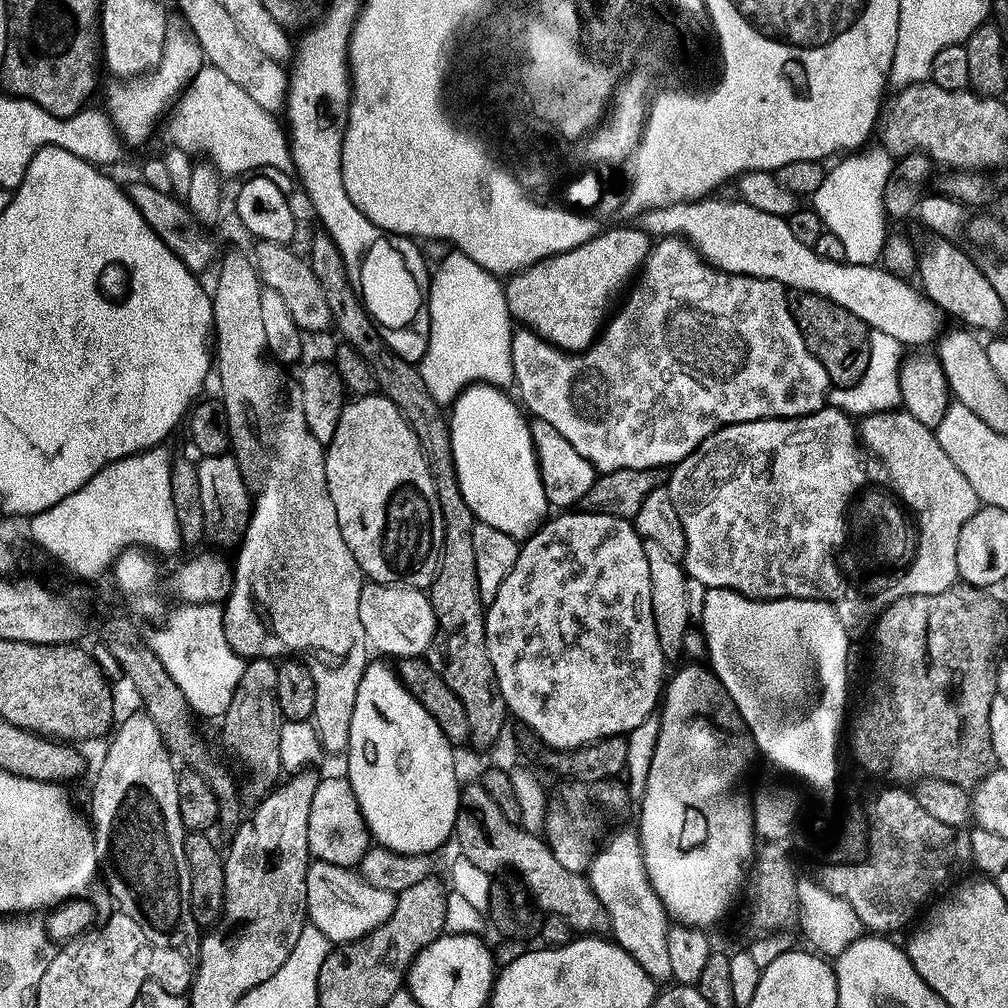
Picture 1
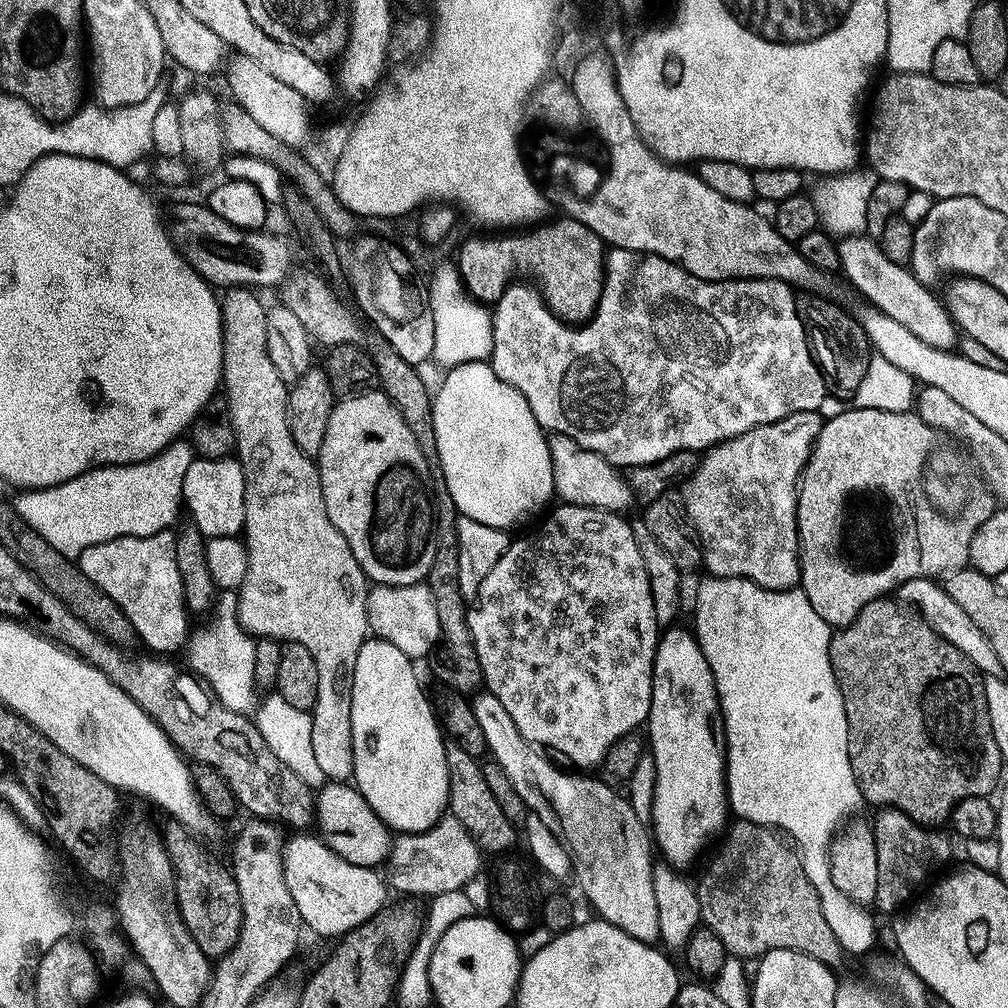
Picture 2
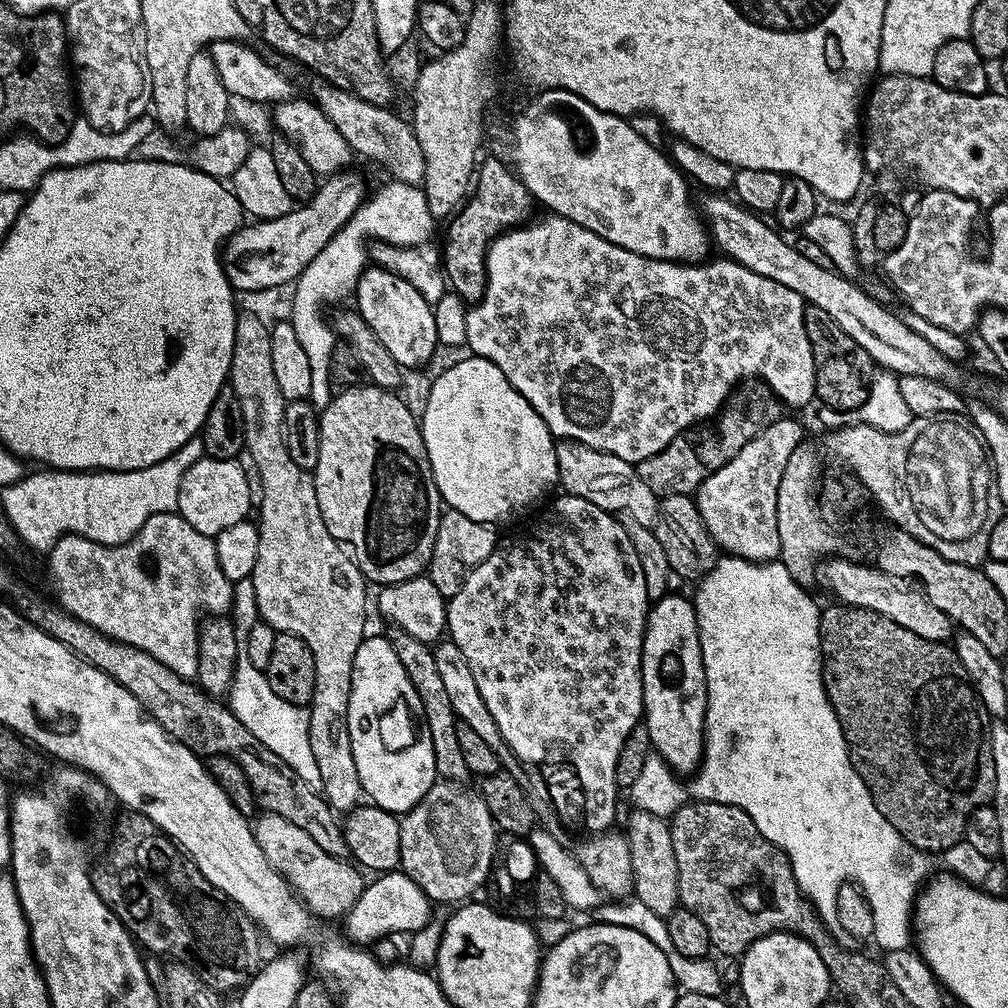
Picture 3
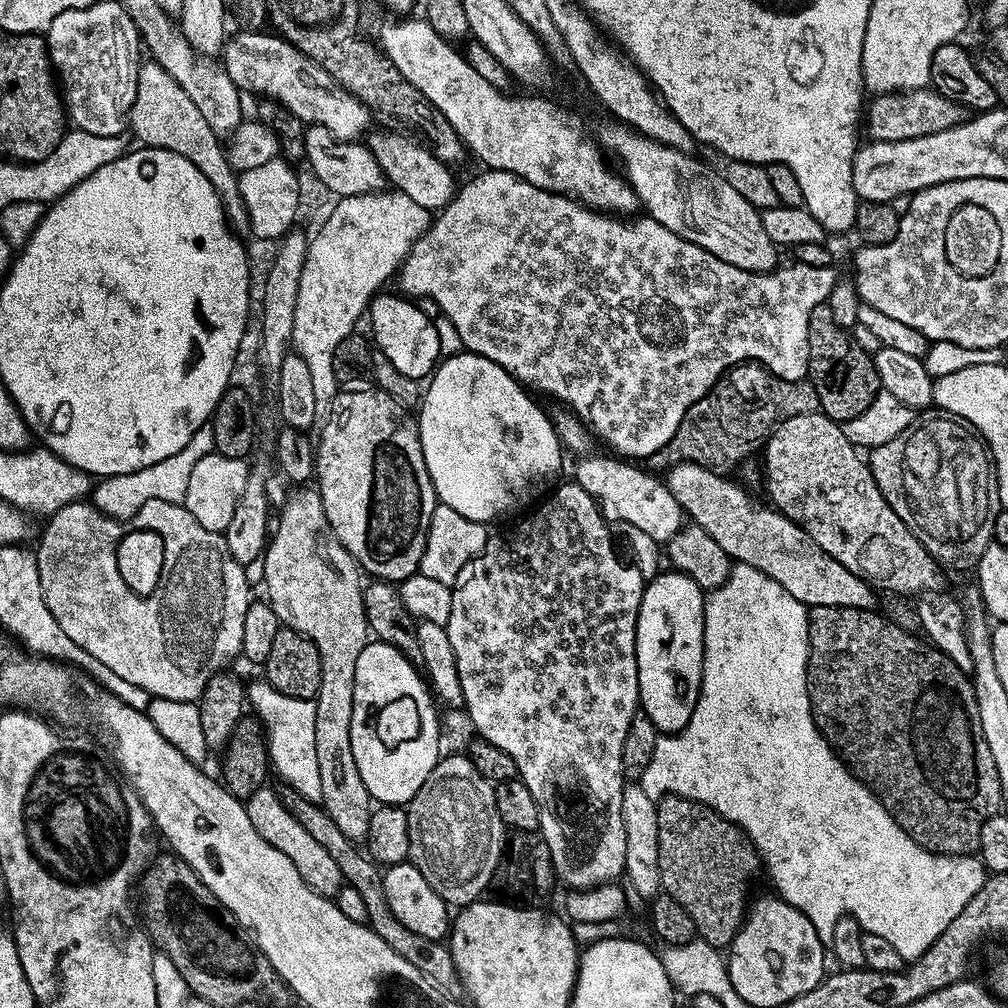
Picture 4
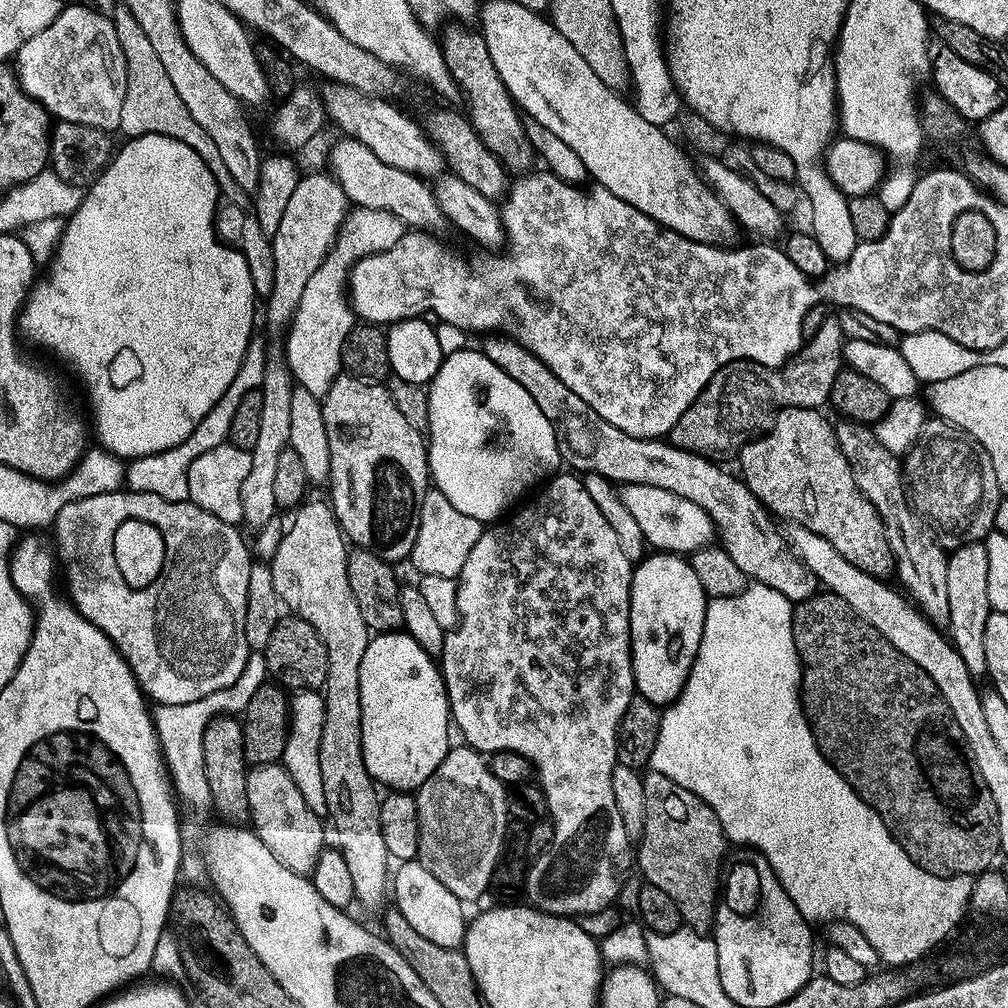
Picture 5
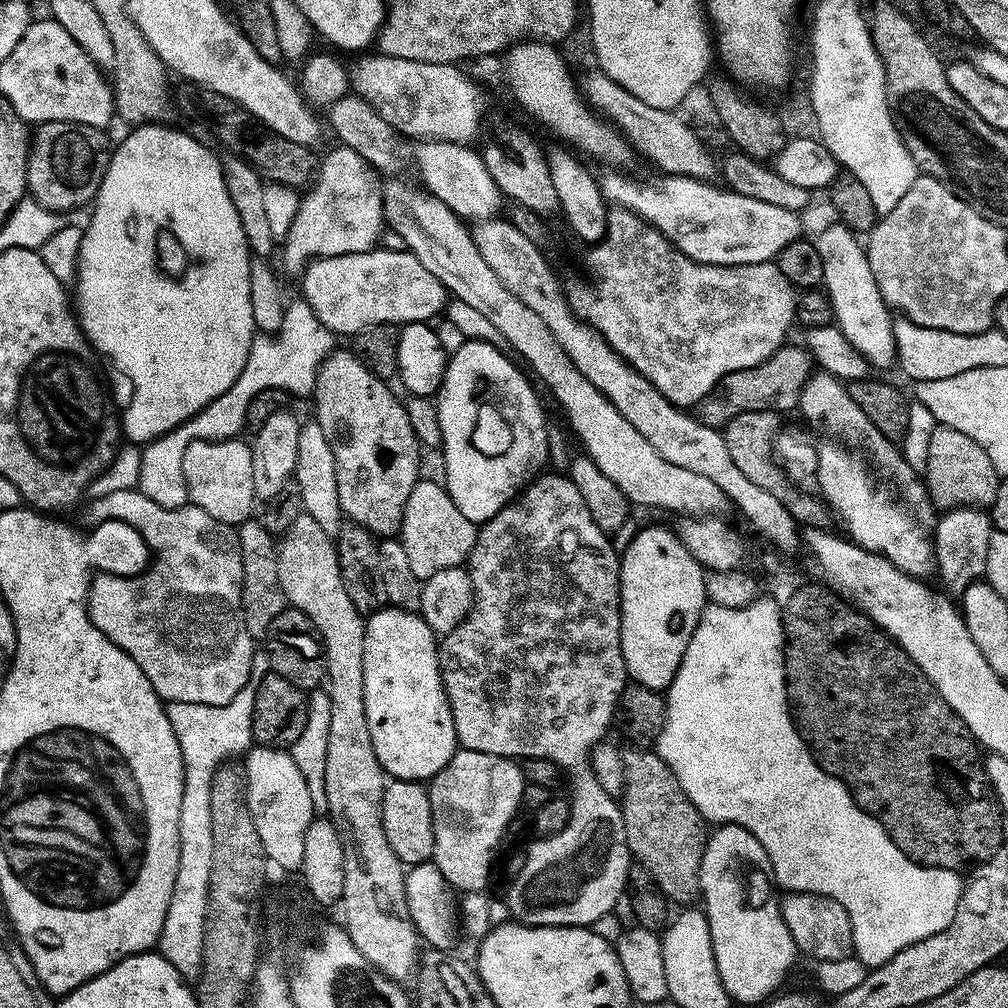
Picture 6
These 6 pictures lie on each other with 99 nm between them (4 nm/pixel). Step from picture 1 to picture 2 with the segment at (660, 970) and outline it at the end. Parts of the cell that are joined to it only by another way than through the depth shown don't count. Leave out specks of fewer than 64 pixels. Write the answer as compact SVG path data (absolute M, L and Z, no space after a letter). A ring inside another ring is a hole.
M487 690L471 699L472 713L482 729L482 736L487 753L491 759L506 773L506 778L513 784L514 790L522 798L523 804L531 813L542 820L544 826L554 833L566 852L570 856L570 864L574 879L576 878L581 892L593 911L601 918L618 926L626 934L644 943L655 943L660 937L658 926L658 904L653 886L652 836L645 824L634 813L627 797L620 793L613 785L603 779L590 778L588 774L580 772L564 772L550 762L543 751L522 738L521 732L514 726L513 719L507 713L502 702Z

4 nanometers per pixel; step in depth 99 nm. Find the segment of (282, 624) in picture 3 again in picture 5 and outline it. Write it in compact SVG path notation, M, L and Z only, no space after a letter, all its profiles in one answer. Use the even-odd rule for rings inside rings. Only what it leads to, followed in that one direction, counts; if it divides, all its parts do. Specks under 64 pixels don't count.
M316 500L313 504L304 502L295 509L296 517L292 525L284 532L284 537L276 544L276 553L270 557L274 590L278 590L280 603L289 613L301 616L316 633L328 651L328 677L322 692L326 722L322 722L322 787L326 790L327 819L332 820L336 827L338 849L346 858L346 866L350 866L350 874L354 874L354 894L356 904L364 908L379 909L390 896L390 857L388 847L382 838L380 825L381 793L372 775L366 770L366 762L362 758L362 702L358 686L358 670L362 666L362 654L370 639L370 629L362 622L362 613L358 610L358 602L354 602L354 594L350 594L350 578L348 577L348 553L344 548L346 537L336 521L336 513L327 503Z

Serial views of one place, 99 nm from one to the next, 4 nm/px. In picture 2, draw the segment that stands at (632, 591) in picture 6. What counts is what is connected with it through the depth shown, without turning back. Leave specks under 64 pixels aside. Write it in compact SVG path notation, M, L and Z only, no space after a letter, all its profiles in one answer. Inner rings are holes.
M677 626L665 627L660 634L660 641L656 643L656 653L654 654L654 670L652 671L652 697L650 698L650 710L646 721L648 728L647 743L650 745L650 755L654 762L656 780L652 784L652 815L650 817L650 832L654 837L655 847L664 856L663 859L673 866L688 864L712 839L725 831L726 825L730 820L730 809L728 806L728 789L724 783L724 730L722 727L722 717L720 714L720 699L718 690L714 682L714 674L710 670L710 662L706 662L704 651L700 649L700 643L696 640L691 631Z

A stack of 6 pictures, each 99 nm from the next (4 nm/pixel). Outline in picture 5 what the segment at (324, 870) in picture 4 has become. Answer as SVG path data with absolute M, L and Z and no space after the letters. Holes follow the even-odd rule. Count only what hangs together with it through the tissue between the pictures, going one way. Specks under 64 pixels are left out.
M283 763L257 764L249 771L246 782L246 798L248 799L248 814L251 827L266 846L270 846L273 854L290 870L294 870L299 876L311 877L315 870L315 864L319 860L320 853L325 850L324 824L325 821L310 806L306 806L306 798L294 786L294 778L284 768Z

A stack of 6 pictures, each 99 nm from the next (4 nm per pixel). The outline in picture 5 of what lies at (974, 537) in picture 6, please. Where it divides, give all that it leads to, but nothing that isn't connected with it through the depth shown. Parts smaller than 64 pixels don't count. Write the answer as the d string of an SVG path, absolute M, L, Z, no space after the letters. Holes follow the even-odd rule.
M963 544L948 557L946 587L950 593L950 618L946 625L947 635L958 650L962 662L972 671L973 677L980 678L988 671L986 666L986 618L991 614L990 598L986 598L987 559L986 546Z

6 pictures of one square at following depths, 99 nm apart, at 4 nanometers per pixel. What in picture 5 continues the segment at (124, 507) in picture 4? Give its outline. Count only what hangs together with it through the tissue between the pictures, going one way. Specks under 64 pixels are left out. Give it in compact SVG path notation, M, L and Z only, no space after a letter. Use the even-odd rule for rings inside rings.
M249 343L238 374L234 374L234 382L230 382L226 394L222 394L222 398L218 398L218 402L214 402L214 406L210 406L210 414L206 414L206 418L202 418L202 422L198 422L198 426L194 426L194 434L190 434L190 438L186 438L186 442L178 442L178 446L174 446L170 450L162 450L158 454L139 456L137 460L131 461L127 465L126 484L131 491L158 494L167 500L188 499L190 462L194 462L194 458L199 458L201 454L206 454L206 450L214 450L226 443L230 434L230 422L234 418L236 407L242 402L242 394L257 391L264 382L266 351L264 352L262 345L256 343Z

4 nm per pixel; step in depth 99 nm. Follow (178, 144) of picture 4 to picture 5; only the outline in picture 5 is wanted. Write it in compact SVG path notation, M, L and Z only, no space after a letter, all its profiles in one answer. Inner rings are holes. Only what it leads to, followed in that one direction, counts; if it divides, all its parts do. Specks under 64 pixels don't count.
M117 5L112 12L112 17L115 22L115 33L118 34L119 46L122 47L123 56L126 58L127 82L126 82L126 97L122 102L121 123L119 131L125 133L125 137L136 139L146 134L162 134L163 137L174 138L175 141L180 141L194 150L196 154L204 162L207 169L214 174L216 186L219 196L216 202L216 219L214 227L217 237L223 243L233 247L236 251L242 254L242 258L246 258L246 270L250 270L250 278L254 282L254 290L257 297L266 298L270 294L270 290L274 290L274 250L269 236L262 230L262 226L258 222L258 218L250 211L250 196L237 186L234 178L227 172L227 167L220 157L219 149L211 140L210 134L199 126L198 122L191 117L190 110L183 103L182 98L178 95L178 90L175 89L168 77L166 70L163 69L162 62L159 61L158 54L155 53L154 46L142 31L142 26L138 25L134 16L130 14L125 7Z

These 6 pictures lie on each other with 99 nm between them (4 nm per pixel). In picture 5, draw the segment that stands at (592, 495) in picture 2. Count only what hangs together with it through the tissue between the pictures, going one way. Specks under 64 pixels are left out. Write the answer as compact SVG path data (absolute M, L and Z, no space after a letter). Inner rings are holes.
M625 484L619 489L619 496L638 522L645 541L653 549L673 554L691 554L700 548L709 547L717 535L716 525L710 514L702 510L702 506L694 506L694 502L675 496L670 490L645 484Z

